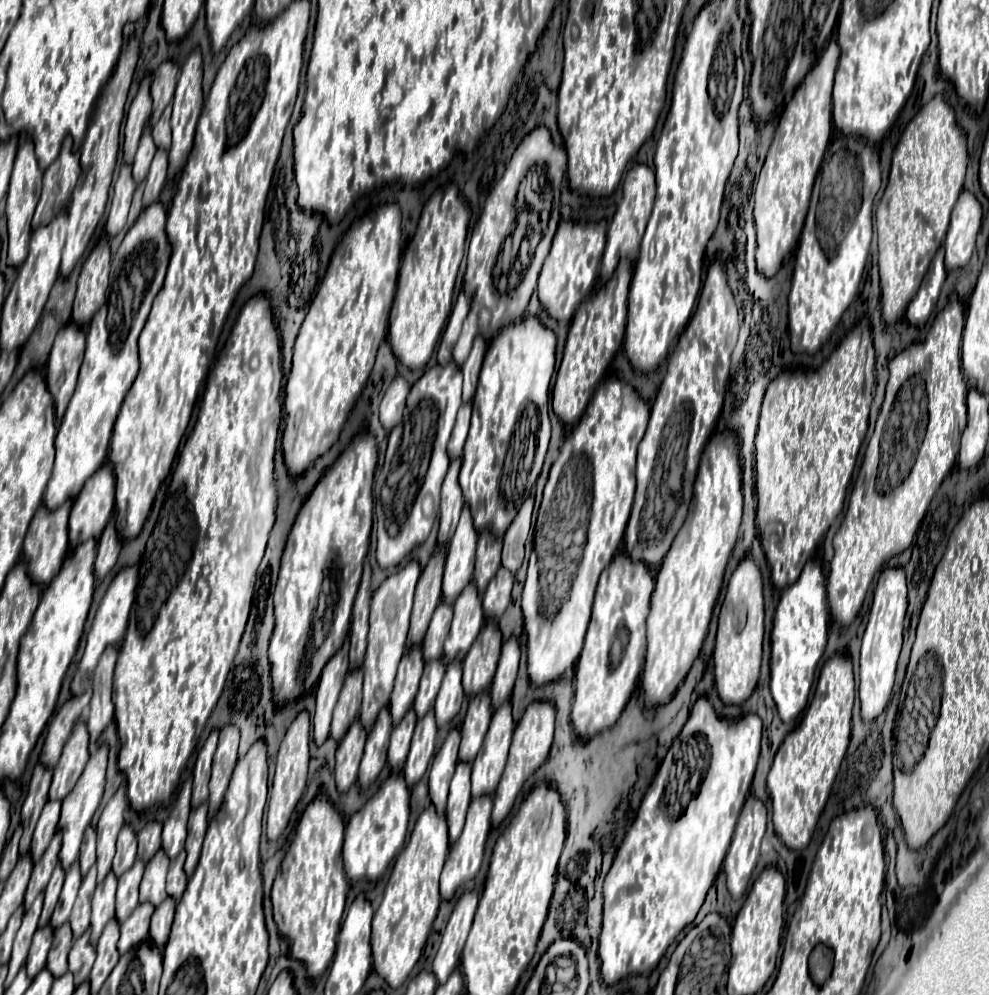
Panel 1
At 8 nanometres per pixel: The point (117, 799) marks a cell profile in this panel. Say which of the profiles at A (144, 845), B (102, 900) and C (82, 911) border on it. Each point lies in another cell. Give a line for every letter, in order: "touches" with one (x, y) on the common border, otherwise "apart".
A: apart
B: touches (105, 877)
C: touches (96, 873)

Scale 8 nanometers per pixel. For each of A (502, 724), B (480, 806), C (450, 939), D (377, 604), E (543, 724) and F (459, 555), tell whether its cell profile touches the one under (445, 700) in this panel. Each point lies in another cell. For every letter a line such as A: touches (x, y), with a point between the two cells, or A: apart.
A: apart
B: apart
C: apart
D: apart
E: apart
F: apart

